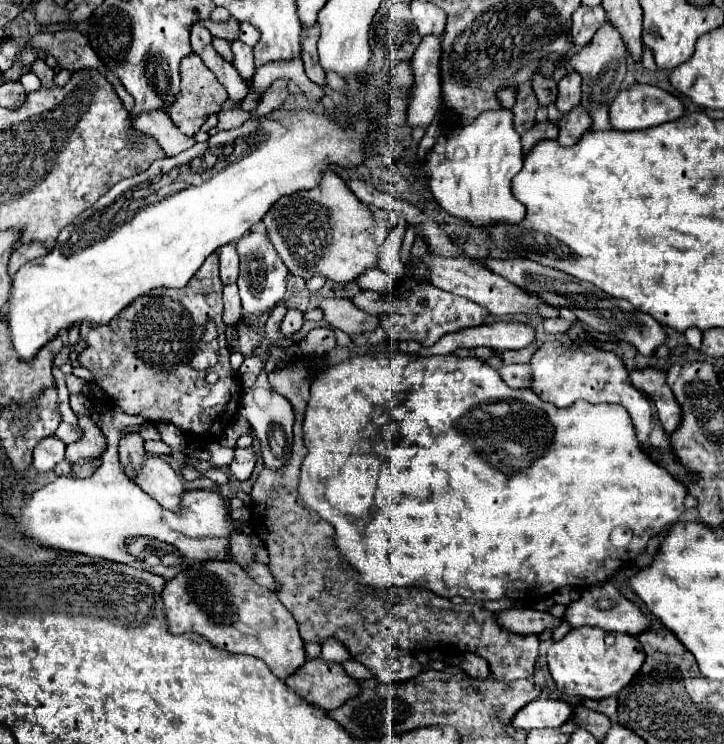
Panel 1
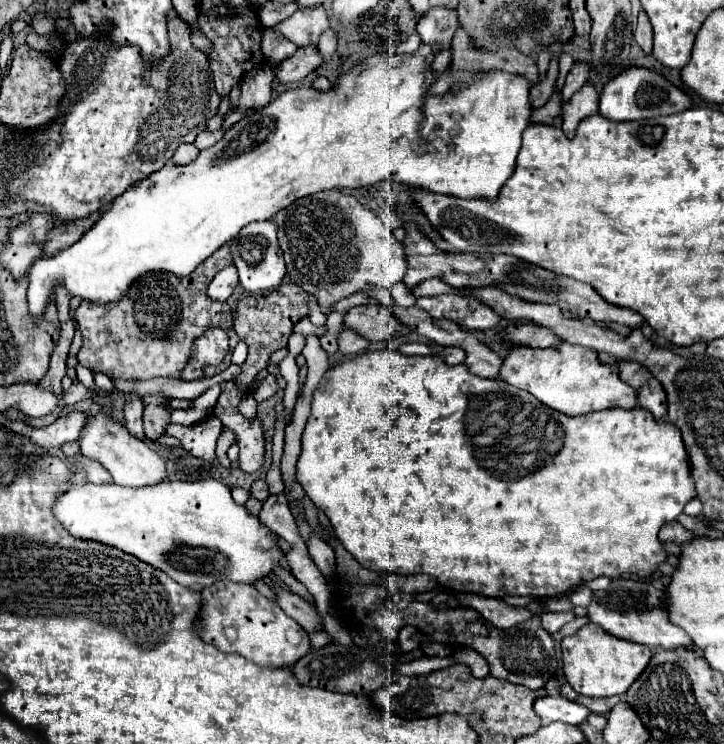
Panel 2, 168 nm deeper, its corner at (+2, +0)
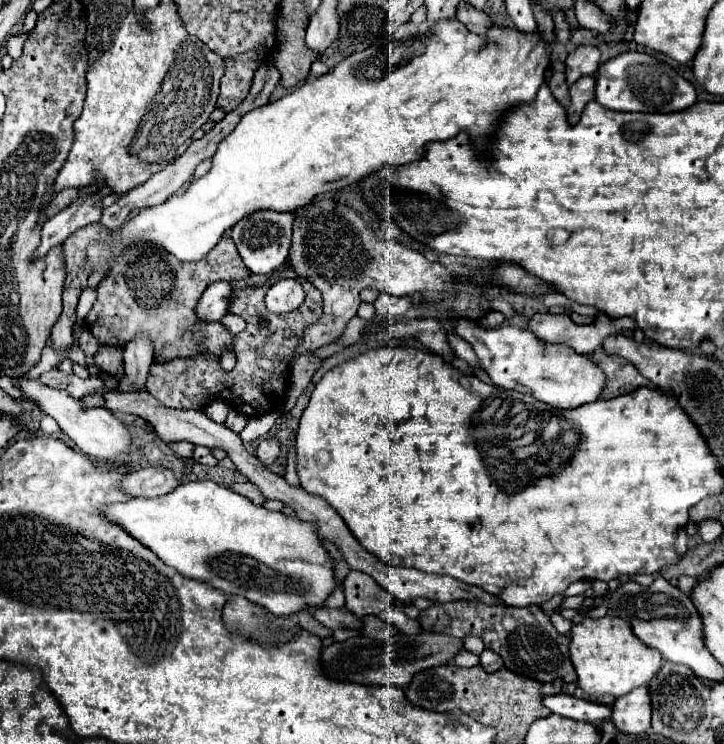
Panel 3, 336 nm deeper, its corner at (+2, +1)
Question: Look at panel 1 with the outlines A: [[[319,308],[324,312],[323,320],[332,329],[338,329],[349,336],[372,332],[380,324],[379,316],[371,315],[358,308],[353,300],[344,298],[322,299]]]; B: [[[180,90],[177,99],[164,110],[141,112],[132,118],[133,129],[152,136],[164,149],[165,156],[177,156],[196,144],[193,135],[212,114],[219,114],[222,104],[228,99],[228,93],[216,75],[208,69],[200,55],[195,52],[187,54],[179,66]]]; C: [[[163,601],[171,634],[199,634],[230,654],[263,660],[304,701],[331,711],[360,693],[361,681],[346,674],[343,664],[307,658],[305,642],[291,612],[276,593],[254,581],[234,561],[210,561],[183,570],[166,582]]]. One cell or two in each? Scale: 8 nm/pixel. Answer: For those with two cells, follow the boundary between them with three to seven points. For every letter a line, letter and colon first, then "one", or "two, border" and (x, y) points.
A: one
B: two, border (164, 109), (171, 121), (184, 134), (192, 135)
C: two, border (307, 659), (295, 670), (285, 681)

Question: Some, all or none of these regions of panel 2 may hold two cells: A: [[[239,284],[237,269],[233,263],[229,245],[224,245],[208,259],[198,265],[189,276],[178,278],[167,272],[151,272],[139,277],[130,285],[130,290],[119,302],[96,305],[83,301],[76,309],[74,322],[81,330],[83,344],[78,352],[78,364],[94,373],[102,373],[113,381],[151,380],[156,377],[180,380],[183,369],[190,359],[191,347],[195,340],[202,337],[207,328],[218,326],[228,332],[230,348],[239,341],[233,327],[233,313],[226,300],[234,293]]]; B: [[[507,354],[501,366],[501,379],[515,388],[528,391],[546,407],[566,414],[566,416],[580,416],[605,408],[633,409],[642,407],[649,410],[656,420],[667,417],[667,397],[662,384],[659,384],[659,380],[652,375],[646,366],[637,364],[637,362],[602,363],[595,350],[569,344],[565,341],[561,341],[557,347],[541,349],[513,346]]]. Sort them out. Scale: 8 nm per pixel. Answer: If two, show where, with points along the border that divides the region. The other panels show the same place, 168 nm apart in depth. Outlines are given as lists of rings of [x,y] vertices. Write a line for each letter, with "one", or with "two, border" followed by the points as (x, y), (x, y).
A: two, border (233, 263), (222, 267), (213, 276), (206, 289), (206, 293), (212, 299), (225, 301)
B: two, border (619, 363), (618, 375), (636, 392), (639, 406)

